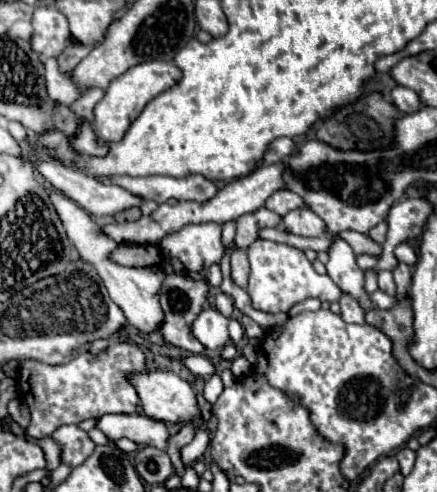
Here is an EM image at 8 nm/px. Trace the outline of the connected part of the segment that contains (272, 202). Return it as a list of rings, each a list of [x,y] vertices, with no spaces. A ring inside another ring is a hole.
[[[283,189],[283,191],[275,191],[275,195],[271,195],[267,199],[265,207],[279,213],[279,215],[285,215],[291,209],[301,209],[301,207],[307,209],[307,203],[303,203],[303,199],[299,199],[299,195],[295,195],[293,191]]]

